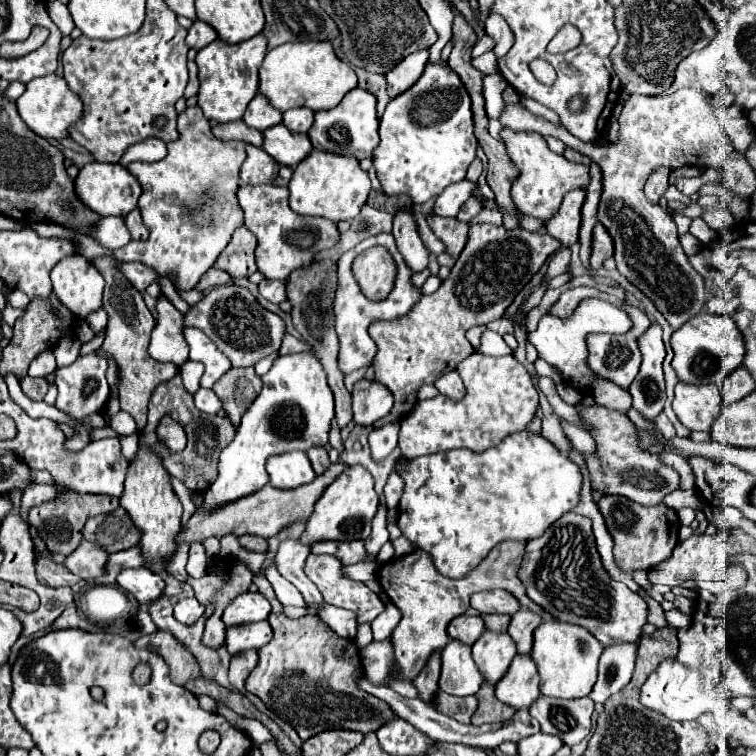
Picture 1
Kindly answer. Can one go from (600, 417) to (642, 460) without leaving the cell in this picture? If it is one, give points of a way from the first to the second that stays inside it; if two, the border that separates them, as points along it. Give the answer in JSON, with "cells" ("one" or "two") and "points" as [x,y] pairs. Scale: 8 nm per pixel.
{"cells":"one","points":[[615,445]]}

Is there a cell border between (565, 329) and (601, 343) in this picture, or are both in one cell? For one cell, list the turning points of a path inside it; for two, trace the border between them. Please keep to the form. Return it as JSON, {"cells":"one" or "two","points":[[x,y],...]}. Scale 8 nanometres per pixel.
{"cells":"two","points":[[591,369],[591,367],[588,367],[587,364],[587,338],[591,334],[596,333],[622,334],[626,331]]}

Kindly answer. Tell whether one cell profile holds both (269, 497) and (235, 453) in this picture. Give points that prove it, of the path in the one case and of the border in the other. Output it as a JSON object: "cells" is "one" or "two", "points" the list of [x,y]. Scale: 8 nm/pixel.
{"cells":"two","points":[[210,510],[224,507],[228,503],[234,503],[234,501],[242,499],[243,496],[250,496],[253,492],[262,490],[269,483]]}

